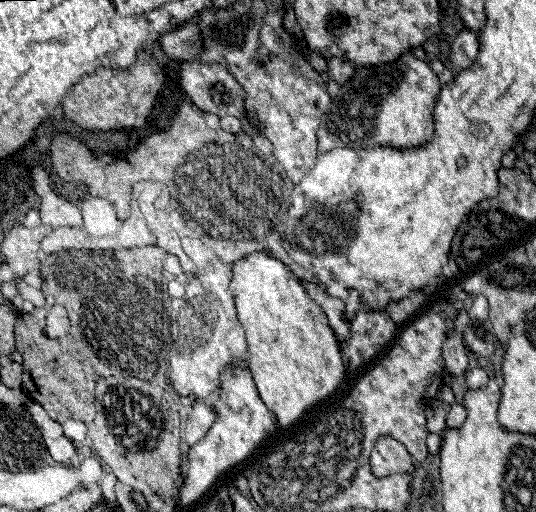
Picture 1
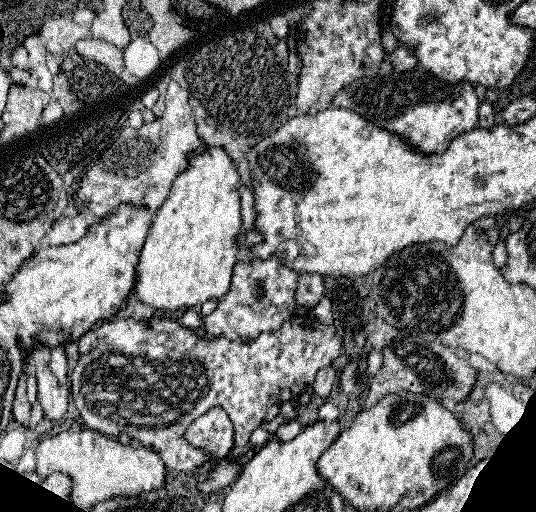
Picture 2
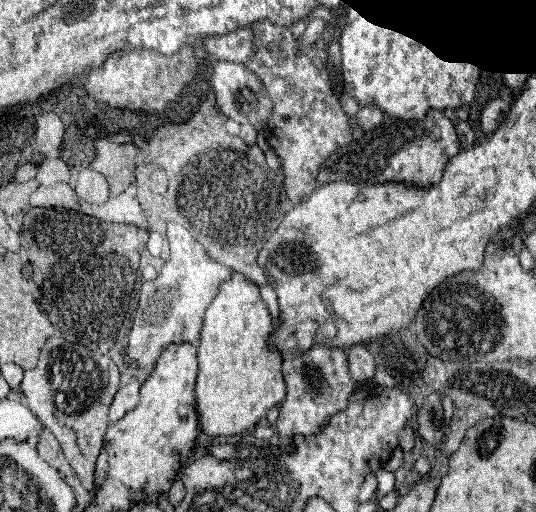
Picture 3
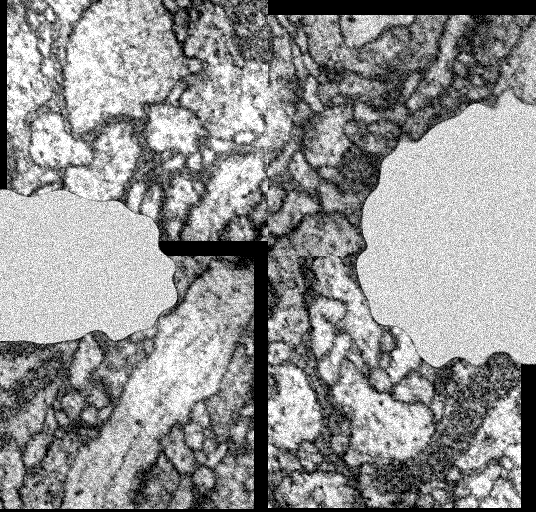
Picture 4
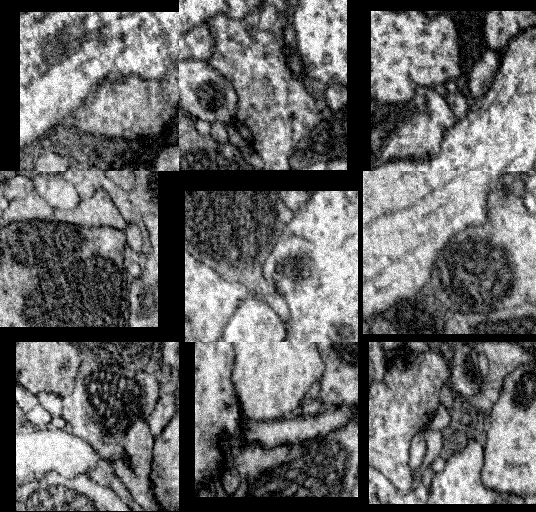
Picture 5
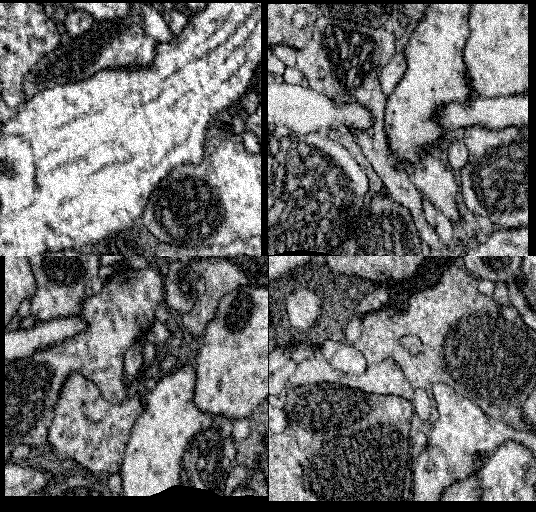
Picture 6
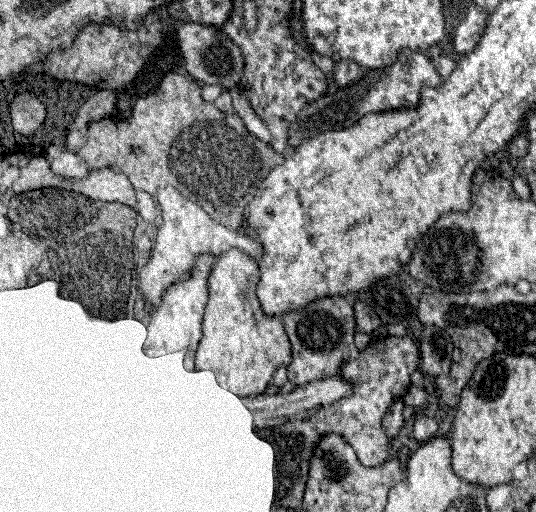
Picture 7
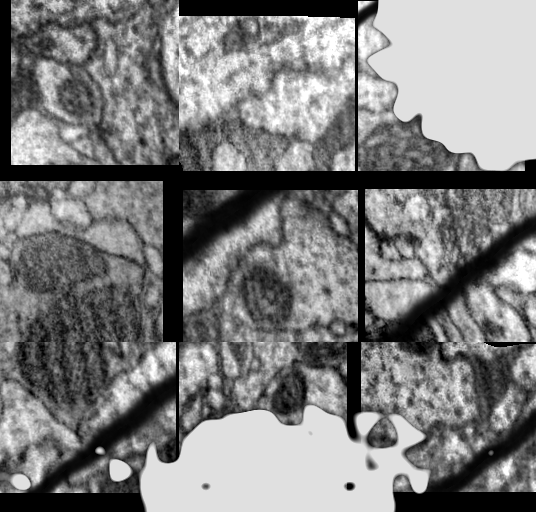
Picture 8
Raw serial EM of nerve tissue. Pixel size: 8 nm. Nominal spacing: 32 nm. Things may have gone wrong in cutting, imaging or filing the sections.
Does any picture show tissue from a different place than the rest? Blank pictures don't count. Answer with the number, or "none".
4

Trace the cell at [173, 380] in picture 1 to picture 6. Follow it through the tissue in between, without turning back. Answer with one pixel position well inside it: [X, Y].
[463, 438]

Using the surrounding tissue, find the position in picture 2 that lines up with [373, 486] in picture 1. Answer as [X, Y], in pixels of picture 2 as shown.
[182, 443]

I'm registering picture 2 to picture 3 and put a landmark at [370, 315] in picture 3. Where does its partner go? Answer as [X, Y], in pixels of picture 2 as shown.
[333, 251]

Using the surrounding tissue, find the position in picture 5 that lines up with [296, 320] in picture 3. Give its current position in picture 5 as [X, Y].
[312, 327]

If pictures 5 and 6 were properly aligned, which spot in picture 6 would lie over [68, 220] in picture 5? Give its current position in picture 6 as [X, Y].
[356, 386]

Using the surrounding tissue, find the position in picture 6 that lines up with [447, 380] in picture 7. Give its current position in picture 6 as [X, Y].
[191, 315]

